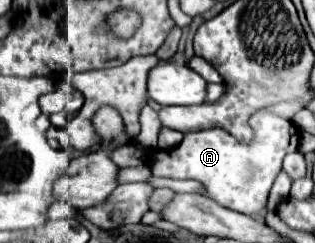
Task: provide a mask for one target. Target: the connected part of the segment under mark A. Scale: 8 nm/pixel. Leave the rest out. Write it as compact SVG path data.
M269 111L253 115L249 119L249 125L255 131L255 139L249 143L237 141L225 129L203 129L187 133L179 147L149 153L151 173L171 179L195 179L203 185L205 197L211 197L217 205L223 205L225 209L235 209L245 215L257 215L265 209L269 191L281 171L283 157L287 155L291 139L299 133L299 129L293 127L291 121Z

